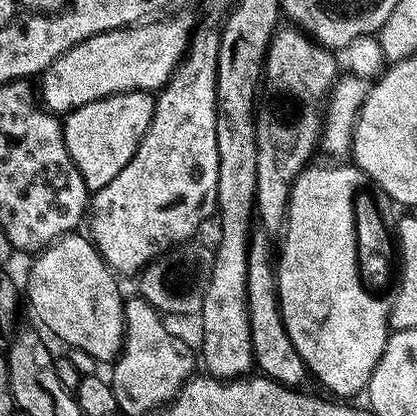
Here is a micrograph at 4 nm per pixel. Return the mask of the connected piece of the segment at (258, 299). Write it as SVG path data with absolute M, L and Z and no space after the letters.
M253 231L248 246L248 266L246 278L246 294L248 295L248 317L250 318L250 342L252 343L252 359L255 367L275 384L283 385L291 390L299 389L310 373L298 354L294 342L290 342L290 334L286 330L284 320L280 317L280 295L276 293L274 256L268 253L269 237L263 231Z

